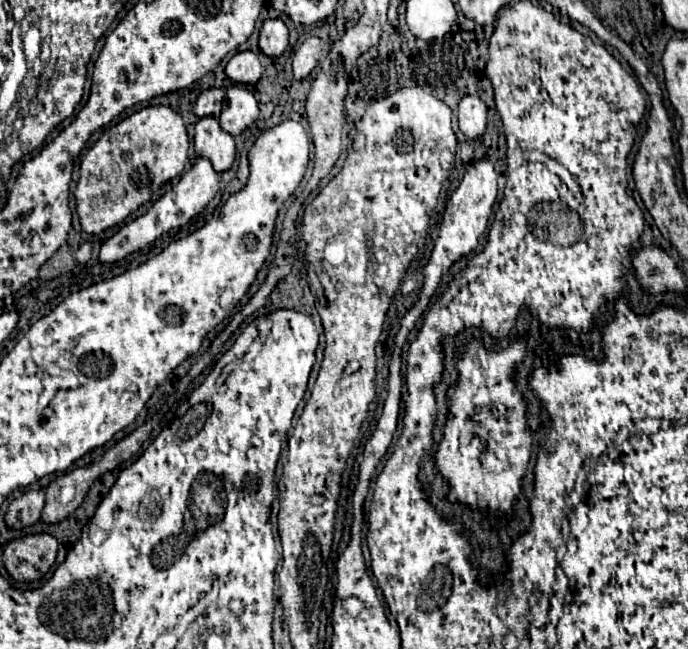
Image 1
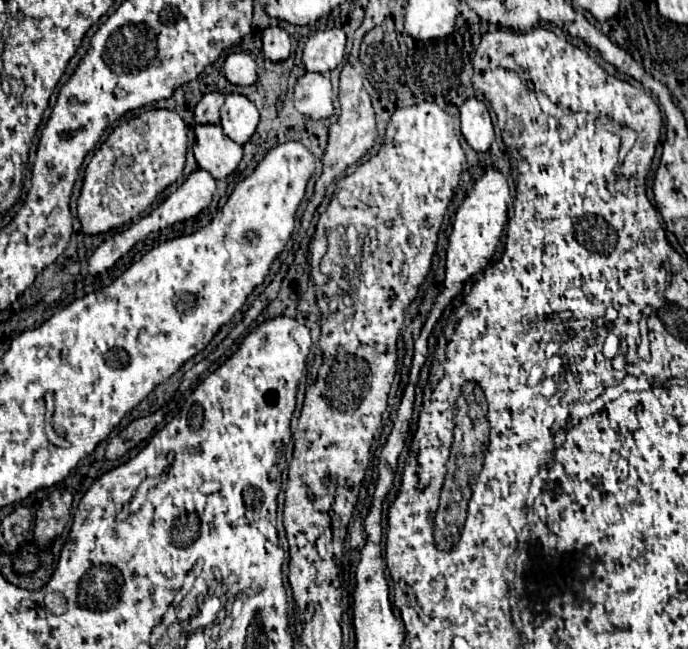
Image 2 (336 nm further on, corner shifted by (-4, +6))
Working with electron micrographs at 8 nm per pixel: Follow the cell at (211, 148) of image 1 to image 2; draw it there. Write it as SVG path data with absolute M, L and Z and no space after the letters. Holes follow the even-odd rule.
M196 124L194 156L202 170L208 170L216 180L232 174L242 160L242 146L224 136L220 124Z

